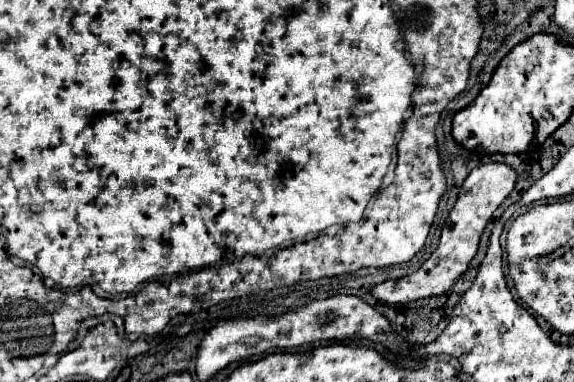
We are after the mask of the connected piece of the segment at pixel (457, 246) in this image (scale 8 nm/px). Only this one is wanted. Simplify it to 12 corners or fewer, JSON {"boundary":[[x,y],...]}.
{"boundary":[[506,163],[466,177],[440,245],[418,271],[376,285],[384,303],[446,293],[516,185]]}

